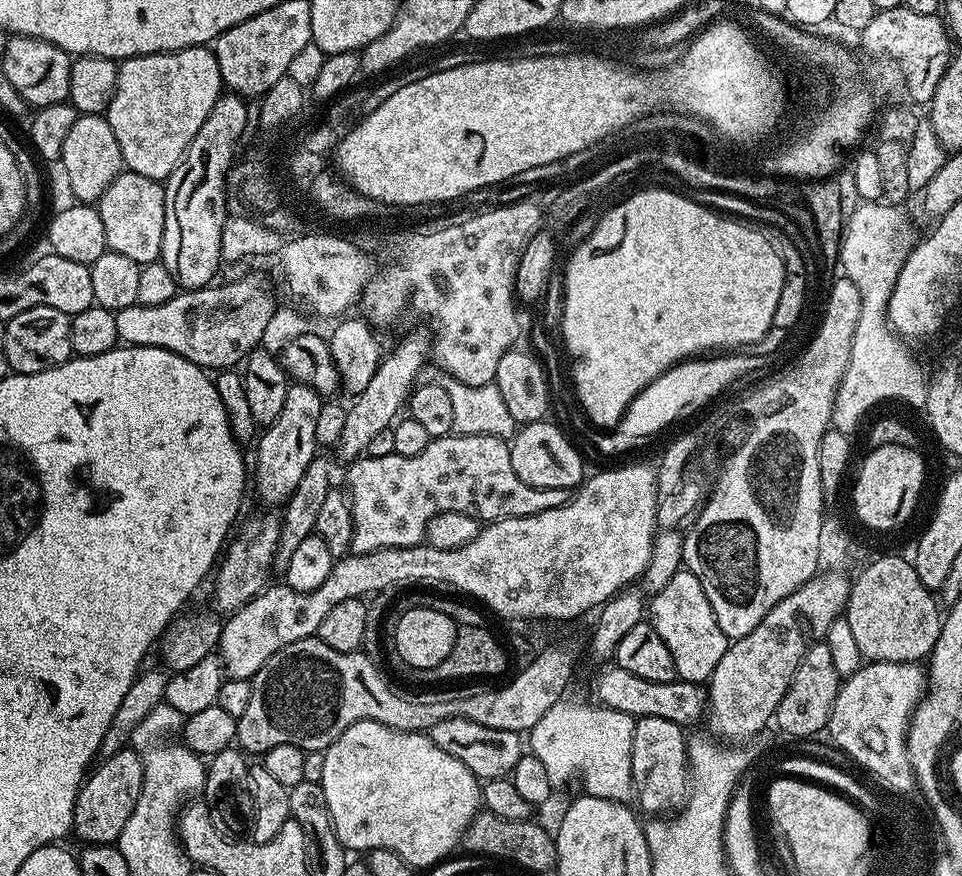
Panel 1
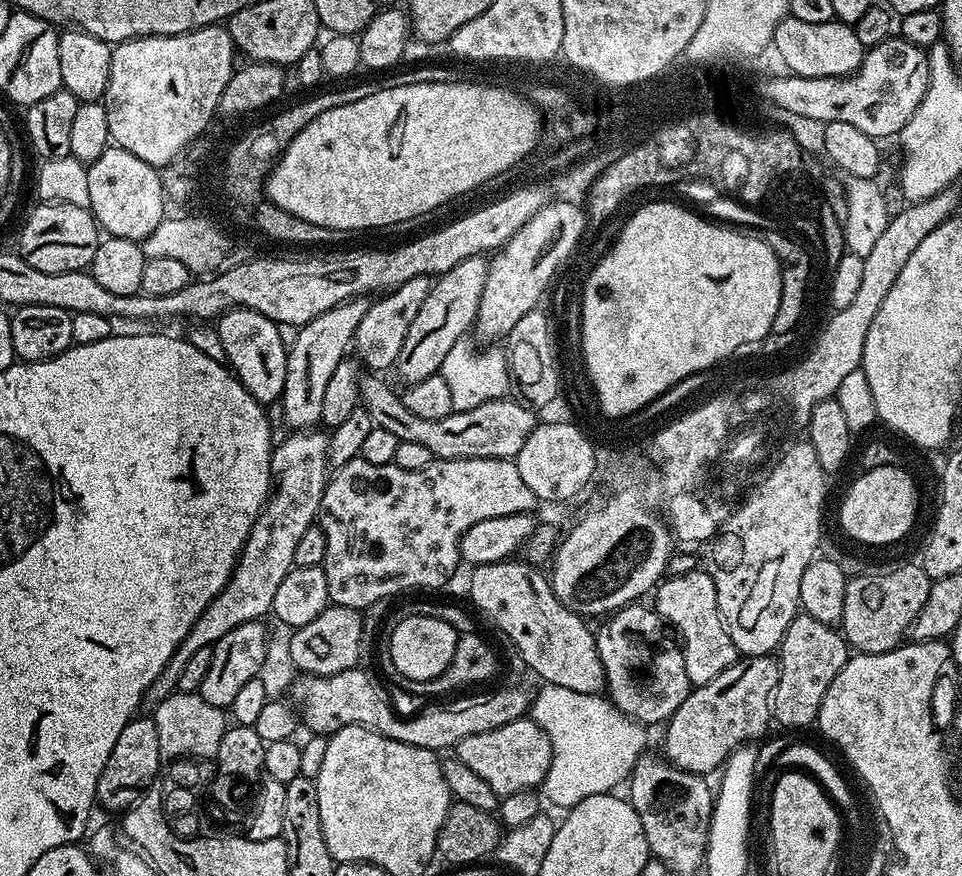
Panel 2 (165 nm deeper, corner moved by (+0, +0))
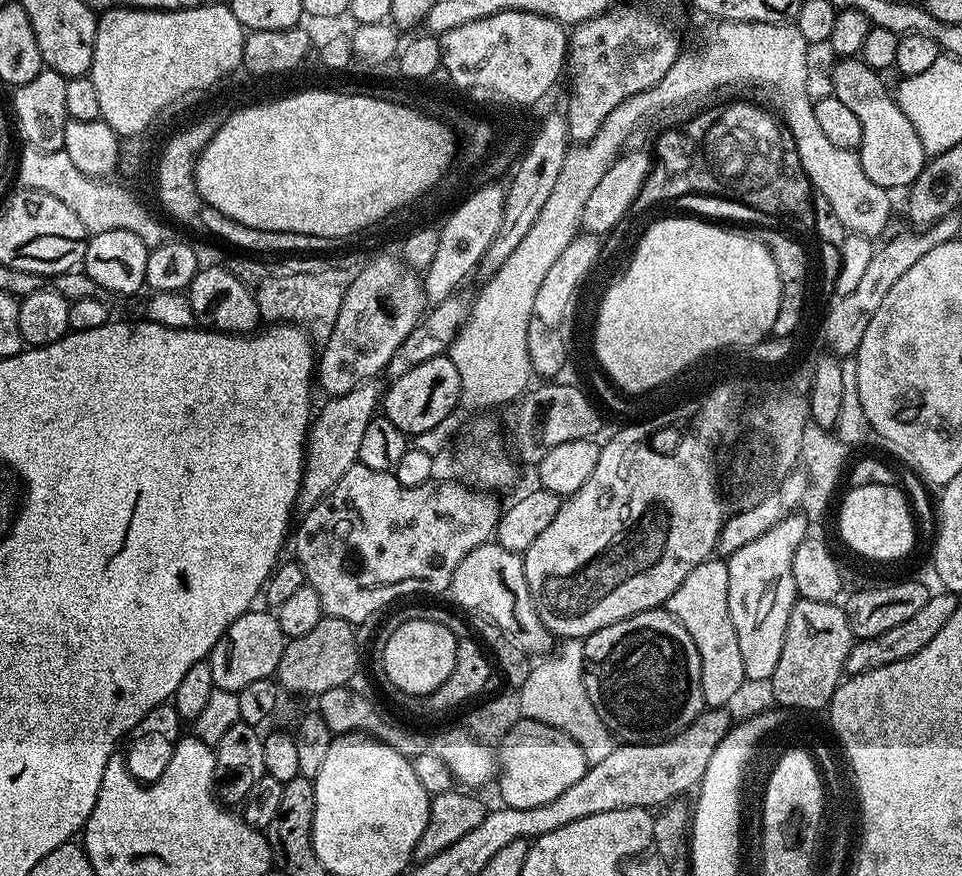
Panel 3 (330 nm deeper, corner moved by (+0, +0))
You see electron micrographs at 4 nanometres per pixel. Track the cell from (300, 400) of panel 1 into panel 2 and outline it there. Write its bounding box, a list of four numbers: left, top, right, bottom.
[279,298,369,430]

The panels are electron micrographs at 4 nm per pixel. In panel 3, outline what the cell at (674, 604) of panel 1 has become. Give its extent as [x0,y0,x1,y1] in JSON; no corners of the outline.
[666,558,746,710]

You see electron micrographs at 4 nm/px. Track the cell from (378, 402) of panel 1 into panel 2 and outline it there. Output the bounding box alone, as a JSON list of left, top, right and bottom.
[394,255,489,385]

